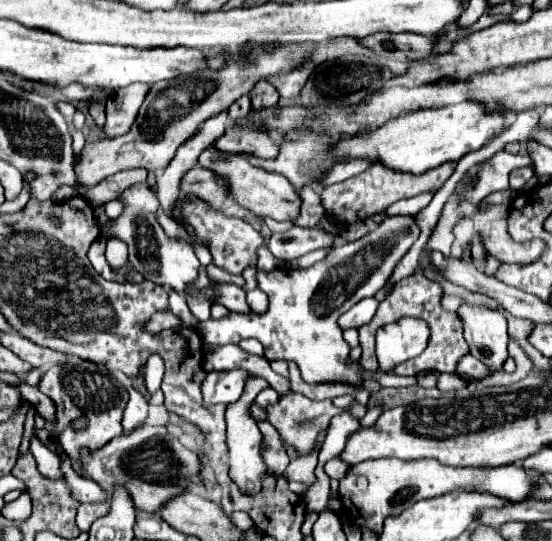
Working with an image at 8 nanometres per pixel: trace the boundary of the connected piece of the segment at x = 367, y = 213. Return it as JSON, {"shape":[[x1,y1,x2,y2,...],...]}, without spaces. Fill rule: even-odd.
{"shape":[[449,162,449,164,441,164,433,170,427,170,425,174,393,174,393,170,385,170,385,166,371,166,367,168,365,172,361,172,359,176,353,176,341,184,333,184,329,188,325,188,321,192,321,204,325,208,325,212,337,216,337,220,345,220,345,222,351,222,353,220,363,220,367,222,373,214,379,214,383,210,387,210,393,202,397,200,403,200,403,198,413,198,421,192,427,192,427,190,439,190,445,180,453,174,455,170,455,162]]}

